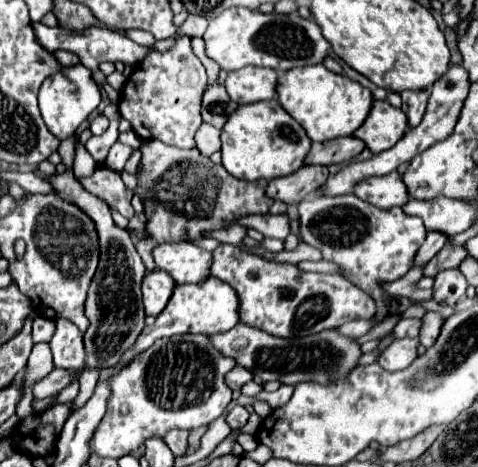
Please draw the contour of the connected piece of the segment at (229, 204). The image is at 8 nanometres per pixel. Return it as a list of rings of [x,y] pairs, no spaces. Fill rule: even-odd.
[[[146,141],[140,149],[142,161],[138,169],[136,193],[144,201],[144,213],[148,217],[146,229],[150,237],[136,243],[136,251],[144,261],[146,271],[154,271],[152,249],[166,241],[186,241],[188,237],[202,237],[206,229],[222,229],[226,223],[234,223],[250,213],[268,213],[274,203],[266,197],[264,189],[268,181],[242,181],[232,175],[222,165],[214,165],[208,157],[200,155],[196,149],[178,149],[164,145],[160,141]]]

